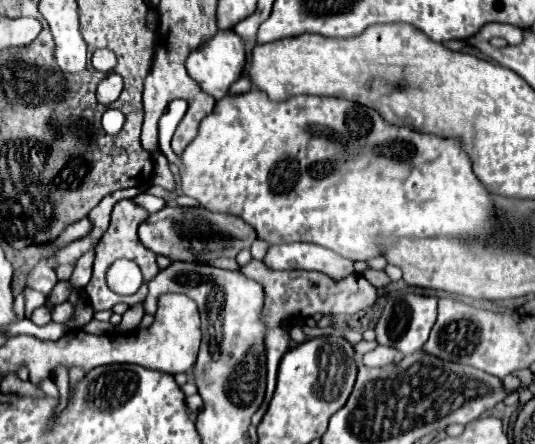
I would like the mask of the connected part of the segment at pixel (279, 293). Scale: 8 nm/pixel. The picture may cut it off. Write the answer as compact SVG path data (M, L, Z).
M250 260L246 266L240 266L240 272L248 278L258 280L264 286L266 292L266 306L264 306L264 322L268 328L266 334L266 358L268 358L268 390L266 390L266 402L270 400L276 384L276 370L280 364L280 358L290 348L290 335L280 325L282 318L286 316L312 316L314 312L324 314L356 314L368 306L372 306L378 298L376 288L362 276L362 274L350 274L340 282L334 282L332 278L324 276L322 272L308 272L308 270L280 270L274 272L266 268L258 260Z

